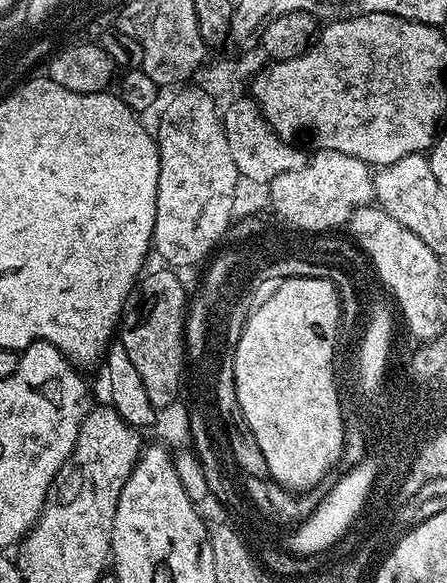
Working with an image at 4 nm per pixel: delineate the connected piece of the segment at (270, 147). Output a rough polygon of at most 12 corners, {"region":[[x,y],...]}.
{"region":[[254,98],[222,116],[240,179],[269,184],[303,166]]}

